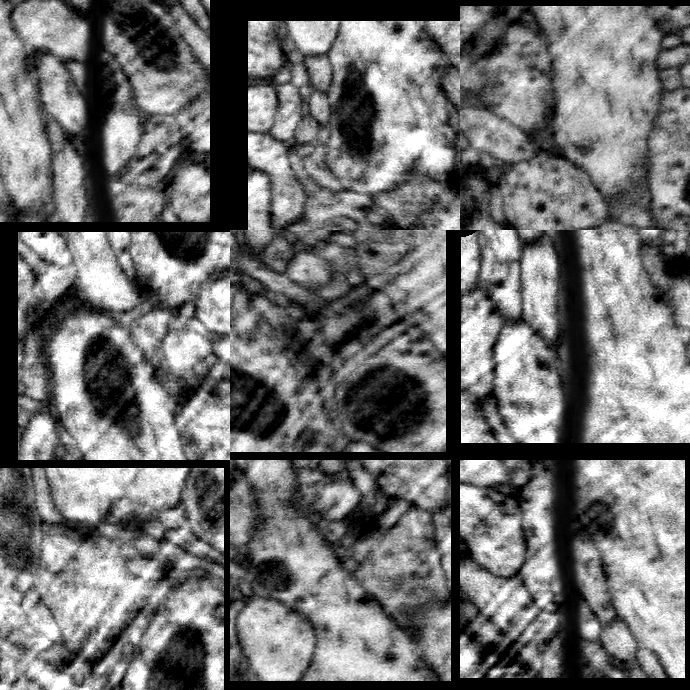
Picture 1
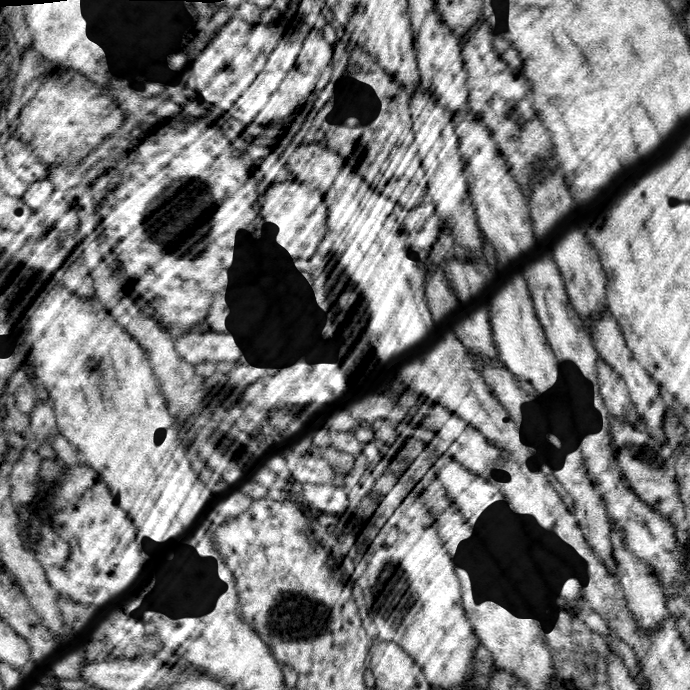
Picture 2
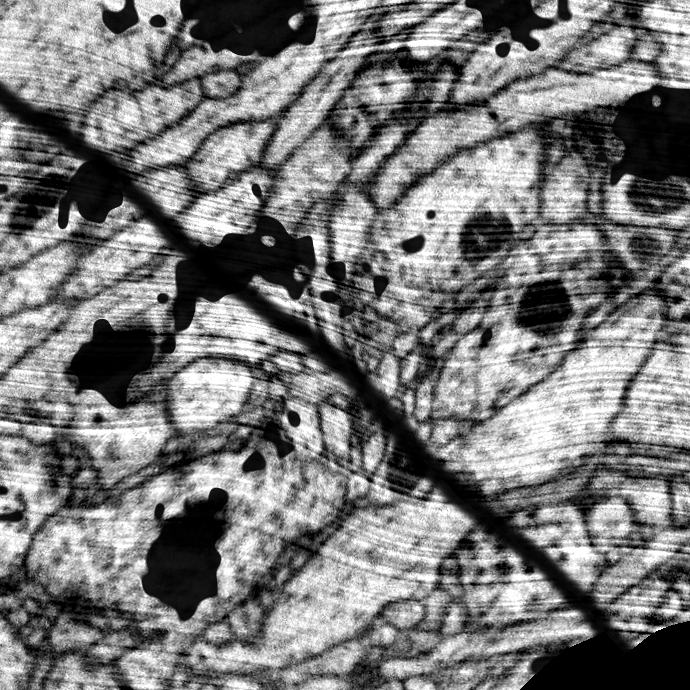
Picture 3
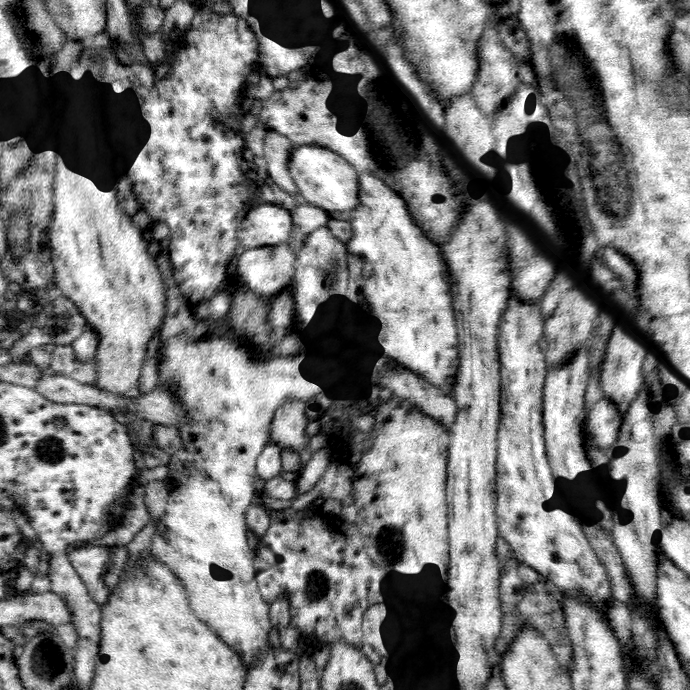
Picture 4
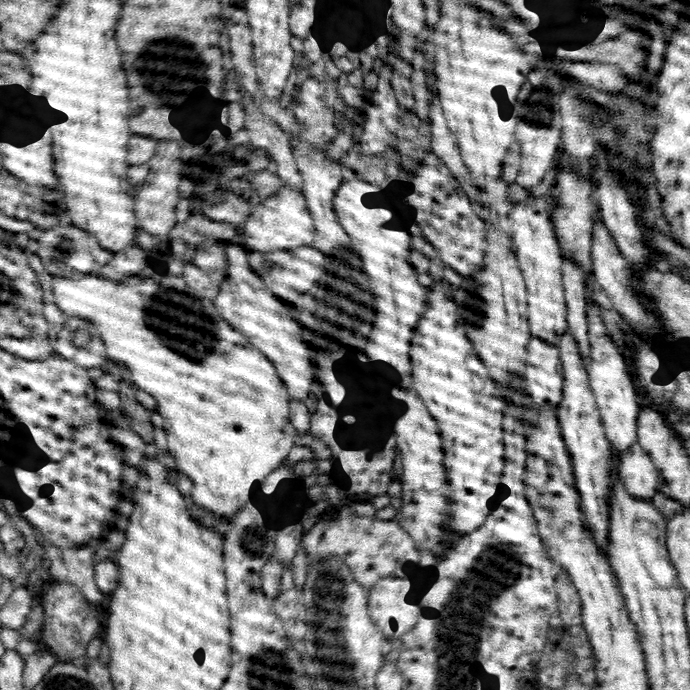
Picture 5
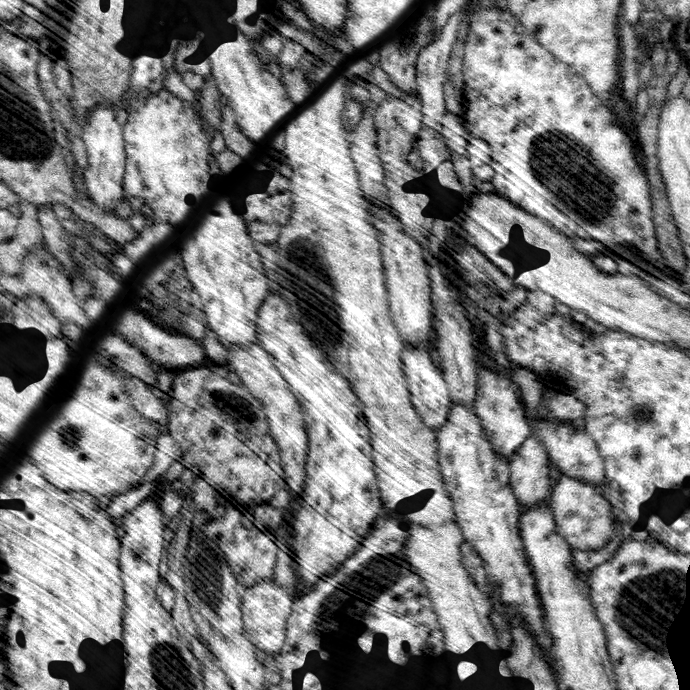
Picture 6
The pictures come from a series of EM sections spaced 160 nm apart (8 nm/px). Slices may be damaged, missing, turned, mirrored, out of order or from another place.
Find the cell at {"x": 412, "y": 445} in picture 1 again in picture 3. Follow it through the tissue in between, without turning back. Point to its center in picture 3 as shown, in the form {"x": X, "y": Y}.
{"x": 461, "y": 222}

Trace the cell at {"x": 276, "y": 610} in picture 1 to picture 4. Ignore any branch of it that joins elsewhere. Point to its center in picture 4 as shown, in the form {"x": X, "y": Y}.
{"x": 325, "y": 179}

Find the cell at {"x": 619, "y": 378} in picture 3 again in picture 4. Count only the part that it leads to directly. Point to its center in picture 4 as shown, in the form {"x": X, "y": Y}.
{"x": 227, "y": 418}

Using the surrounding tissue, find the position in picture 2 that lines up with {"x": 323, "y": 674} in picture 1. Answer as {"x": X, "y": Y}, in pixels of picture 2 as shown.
{"x": 329, "y": 238}

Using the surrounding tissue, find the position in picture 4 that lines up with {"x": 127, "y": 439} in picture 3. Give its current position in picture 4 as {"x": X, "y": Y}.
{"x": 288, "y": 112}

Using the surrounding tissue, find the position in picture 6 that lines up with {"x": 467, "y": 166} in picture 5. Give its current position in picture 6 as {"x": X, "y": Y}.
{"x": 295, "y": 147}

